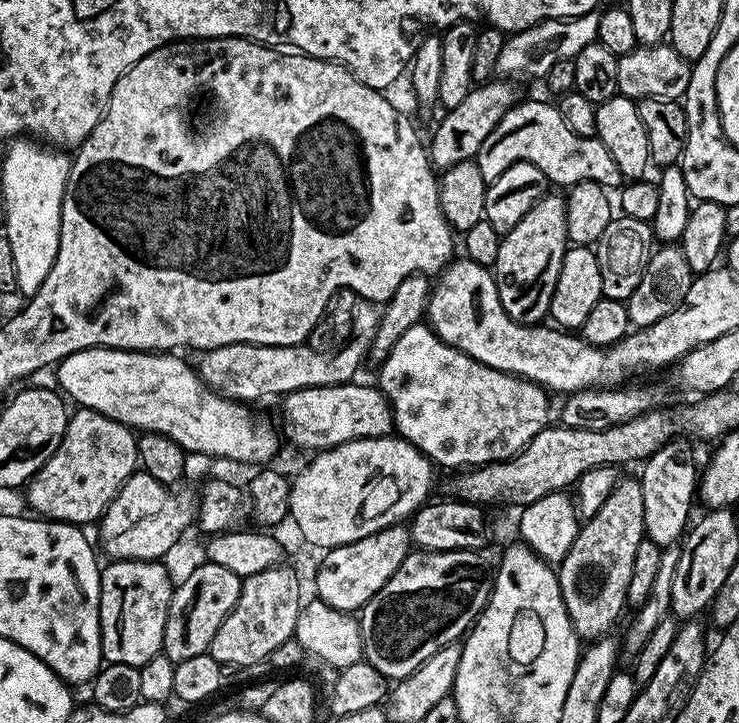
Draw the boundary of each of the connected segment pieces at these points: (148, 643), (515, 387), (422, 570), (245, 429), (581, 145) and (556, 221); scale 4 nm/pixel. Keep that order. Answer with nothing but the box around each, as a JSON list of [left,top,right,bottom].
[[100,560,174,667],[378,322,550,470],[358,550,492,682],[54,348,282,466],[484,100,622,190],[494,194,569,324]]

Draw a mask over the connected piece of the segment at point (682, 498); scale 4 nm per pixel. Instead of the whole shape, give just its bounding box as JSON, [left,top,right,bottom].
[638,438,698,548]

